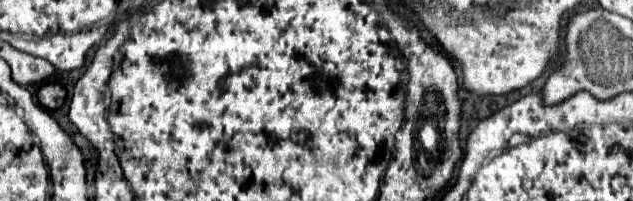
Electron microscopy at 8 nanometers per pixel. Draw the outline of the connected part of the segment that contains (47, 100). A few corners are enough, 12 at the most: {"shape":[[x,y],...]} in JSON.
{"shape":[[42,84],[38,102],[56,110],[66,100],[66,90],[60,84]]}

